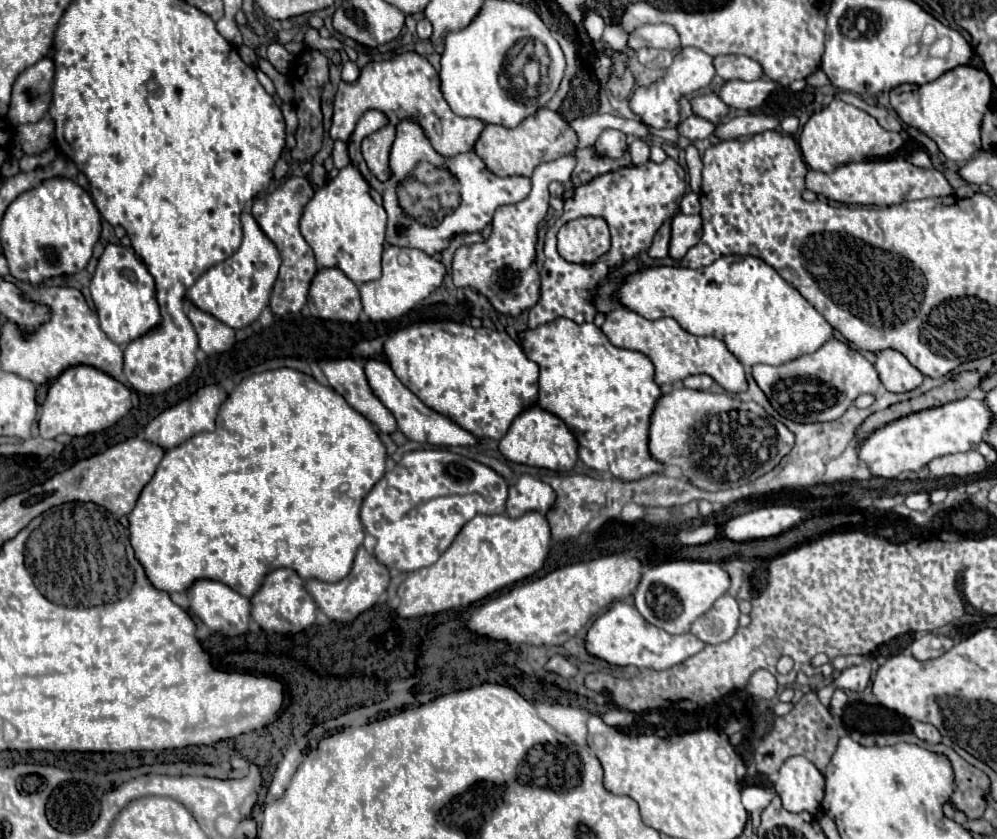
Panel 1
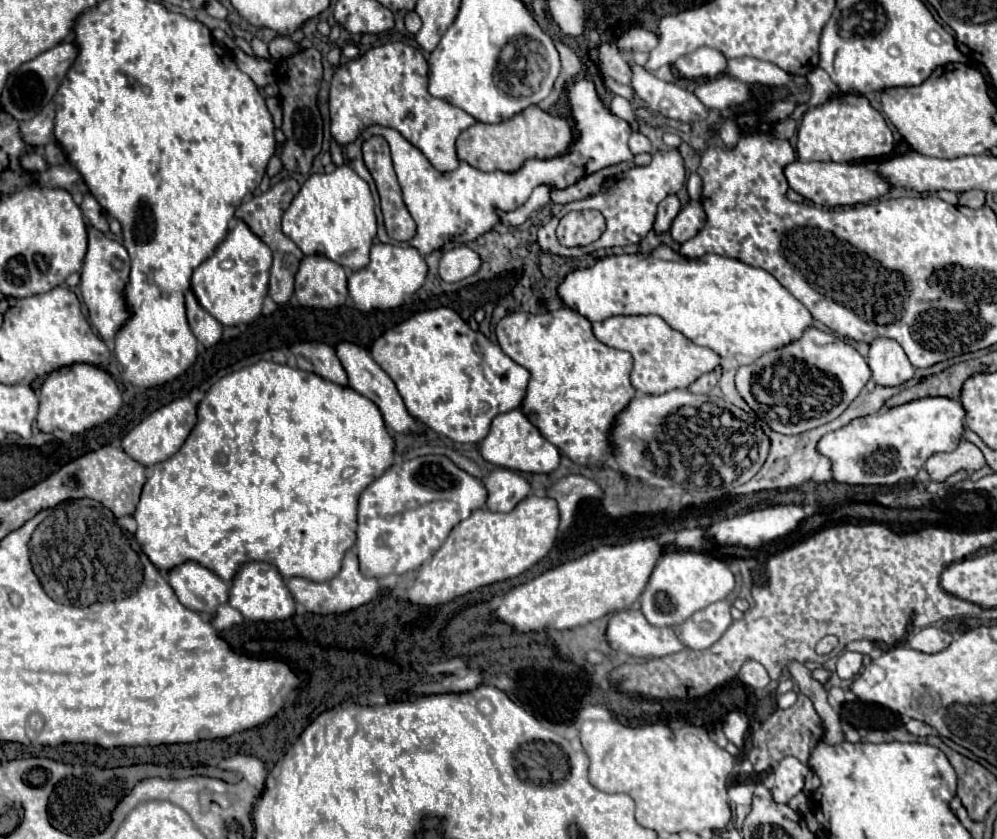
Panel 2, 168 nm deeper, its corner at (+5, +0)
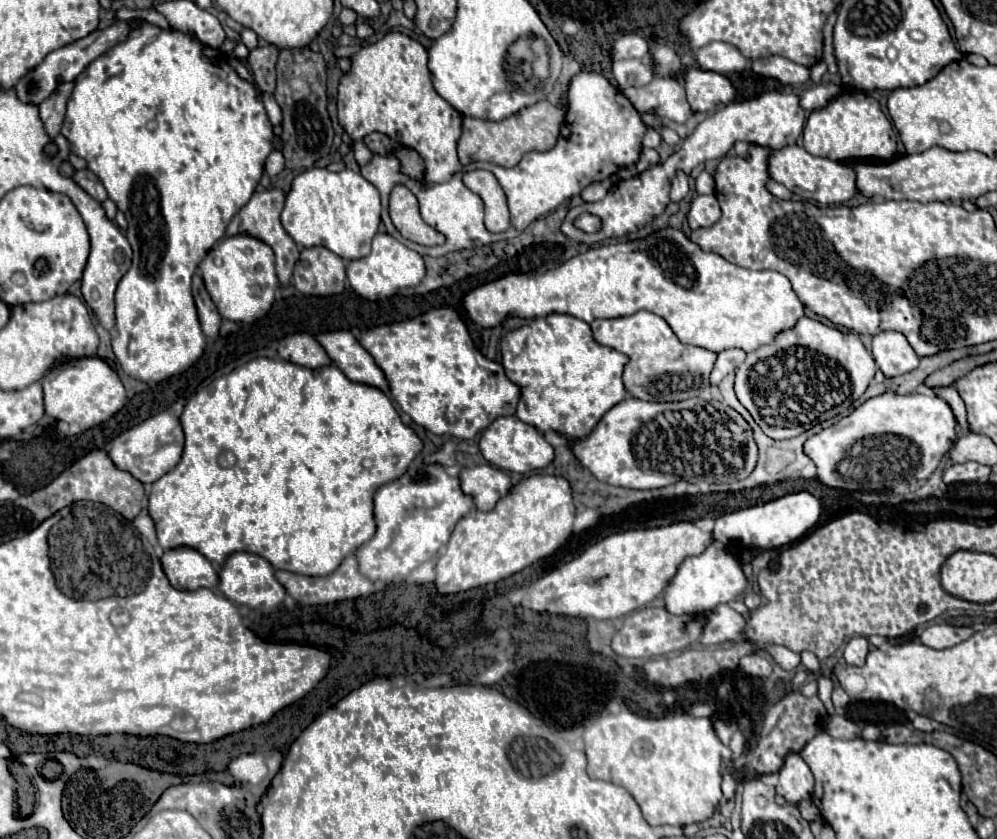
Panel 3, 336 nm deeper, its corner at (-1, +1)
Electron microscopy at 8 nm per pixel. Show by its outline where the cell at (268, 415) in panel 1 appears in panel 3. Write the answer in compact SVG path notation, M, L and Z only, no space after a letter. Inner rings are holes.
M268 357L252 359L250 363L234 369L232 373L216 379L208 387L204 387L200 393L196 393L188 401L180 417L180 423L186 435L182 459L172 471L168 471L166 475L162 475L158 481L152 483L152 491L148 497L150 501L148 513L154 519L158 545L164 551L178 549L178 547L192 547L216 565L224 565L226 559L238 551L256 553L268 559L274 569L292 571L292 573L310 575L310 577L330 575L332 571L336 571L336 567L342 563L346 555L350 555L356 547L372 539L376 531L376 523L372 515L372 497L376 487L398 479L408 469L410 461L422 449L422 441L416 437L416 433L410 427L406 427L400 421L394 403L380 389L362 385L362 383L352 383L336 365L322 367L322 369L306 369L288 361L280 361L280 359L274 361Z

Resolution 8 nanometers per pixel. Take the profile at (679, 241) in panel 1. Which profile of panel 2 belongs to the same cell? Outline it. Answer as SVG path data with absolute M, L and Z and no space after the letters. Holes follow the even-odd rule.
M690 200L674 218L670 234L676 242L686 242L690 238L694 238L698 234L698 230L702 228L702 224L706 222L706 214L704 208L698 200Z

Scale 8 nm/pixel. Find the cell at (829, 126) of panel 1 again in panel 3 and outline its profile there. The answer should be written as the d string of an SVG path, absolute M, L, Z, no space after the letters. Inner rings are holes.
M846 91L830 105L810 113L804 125L804 149L810 155L832 161L864 157L890 159L896 153L896 133L874 97L862 91Z

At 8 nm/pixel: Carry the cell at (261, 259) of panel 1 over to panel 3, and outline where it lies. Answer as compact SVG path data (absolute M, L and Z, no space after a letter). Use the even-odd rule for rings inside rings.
M234 235L224 237L212 251L208 251L206 259L200 263L200 273L210 293L212 301L220 315L228 321L240 323L254 323L264 317L272 303L278 289L278 277L274 271L274 251L260 239L252 235Z

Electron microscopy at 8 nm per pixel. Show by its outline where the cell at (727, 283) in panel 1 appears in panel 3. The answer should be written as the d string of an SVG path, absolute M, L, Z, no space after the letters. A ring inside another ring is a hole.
M674 227L656 231L646 239L588 249L584 255L576 255L558 269L550 269L542 275L506 275L470 291L464 297L464 307L470 319L480 327L496 327L506 315L544 317L550 313L568 313L586 323L592 323L592 319L626 317L646 309L660 315L682 343L704 347L714 353L726 349L742 349L752 353L762 345L770 345L778 333L792 329L798 319L804 317L804 305L782 273L752 271L732 265L716 253L704 253L696 243L692 243L682 231Z

